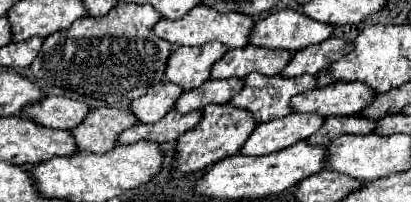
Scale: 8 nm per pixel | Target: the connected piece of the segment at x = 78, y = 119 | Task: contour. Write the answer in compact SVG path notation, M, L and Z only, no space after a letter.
M47 96L43 102L27 106L21 112L21 116L33 122L39 122L41 126L47 126L47 128L71 130L85 120L87 112L89 112L89 106L79 100L71 100L65 96Z

